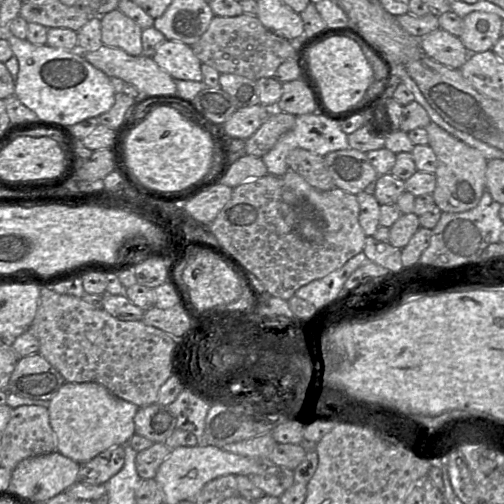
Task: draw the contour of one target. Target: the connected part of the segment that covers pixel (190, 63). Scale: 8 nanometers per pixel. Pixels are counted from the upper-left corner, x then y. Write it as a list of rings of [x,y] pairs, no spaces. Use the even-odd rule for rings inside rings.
[[[166,40],[152,58],[174,80],[203,81],[202,63],[185,43]]]

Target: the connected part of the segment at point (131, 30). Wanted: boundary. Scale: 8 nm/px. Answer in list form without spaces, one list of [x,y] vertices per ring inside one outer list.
[[[119,9],[100,17],[102,44],[119,48],[132,56],[142,54],[141,27]]]

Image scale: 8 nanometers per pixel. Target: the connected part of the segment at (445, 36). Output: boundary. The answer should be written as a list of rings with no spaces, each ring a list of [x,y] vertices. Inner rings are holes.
[[[441,28],[422,37],[420,47],[426,56],[454,69],[460,69],[469,56],[460,38]]]

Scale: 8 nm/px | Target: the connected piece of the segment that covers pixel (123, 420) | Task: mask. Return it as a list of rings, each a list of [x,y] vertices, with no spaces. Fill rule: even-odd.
[[[65,382],[48,407],[57,450],[78,462],[87,462],[104,450],[124,445],[135,434],[134,417],[139,406],[126,401],[96,382]]]

